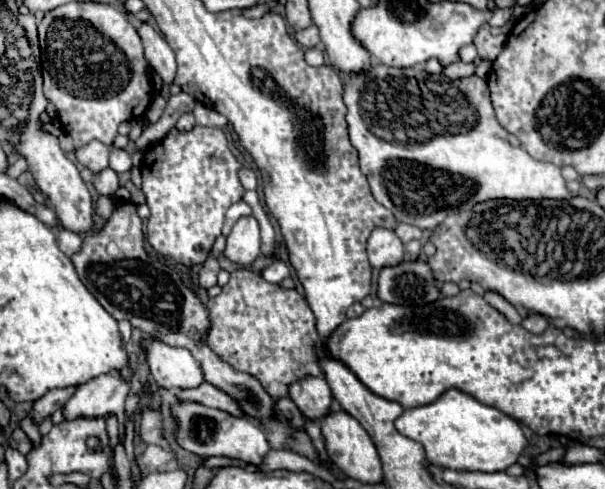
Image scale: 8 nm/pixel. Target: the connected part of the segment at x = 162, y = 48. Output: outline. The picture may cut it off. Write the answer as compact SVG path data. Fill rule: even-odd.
M142 23L138 29L138 35L144 43L144 55L150 67L162 77L164 83L172 83L176 75L176 57L164 37L148 23Z

